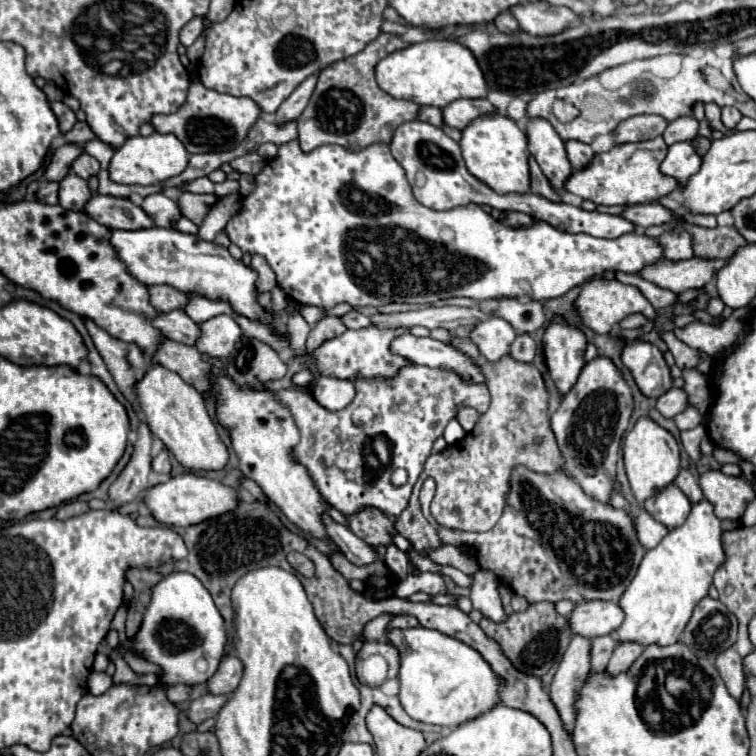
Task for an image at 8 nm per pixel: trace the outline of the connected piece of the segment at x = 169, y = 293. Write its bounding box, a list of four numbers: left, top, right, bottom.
[148,284,186,312]

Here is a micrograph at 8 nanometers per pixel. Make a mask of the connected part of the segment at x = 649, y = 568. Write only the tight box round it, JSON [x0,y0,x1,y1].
[616,500,722,648]

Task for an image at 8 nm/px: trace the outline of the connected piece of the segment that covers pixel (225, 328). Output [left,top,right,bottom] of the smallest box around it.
[196,314,242,358]

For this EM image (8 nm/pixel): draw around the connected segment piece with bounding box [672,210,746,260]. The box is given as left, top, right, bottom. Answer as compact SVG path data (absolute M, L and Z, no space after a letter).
M680 210L672 212L672 224L686 230L692 236L694 256L698 256L698 258L706 258L706 260L722 258L722 260L728 260L730 254L734 254L734 250L738 246L746 244L746 240L734 228L726 228L726 226L702 228L702 226L686 222L682 218Z

